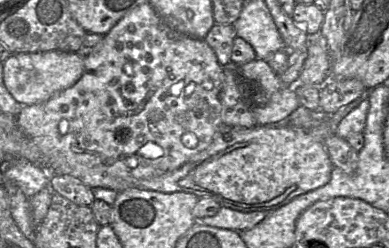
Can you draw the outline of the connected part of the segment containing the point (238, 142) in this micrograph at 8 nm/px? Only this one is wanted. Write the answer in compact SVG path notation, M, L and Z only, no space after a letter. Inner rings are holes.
M222 123L211 144L205 150L172 172L143 180L139 188L164 193L189 192L199 198L212 198L222 207L242 212L273 211L301 194L326 185L331 178L332 169L333 165L324 142L315 140L304 129L290 125L244 128L231 127ZM227 133L231 134L229 140L224 138L224 134Z

